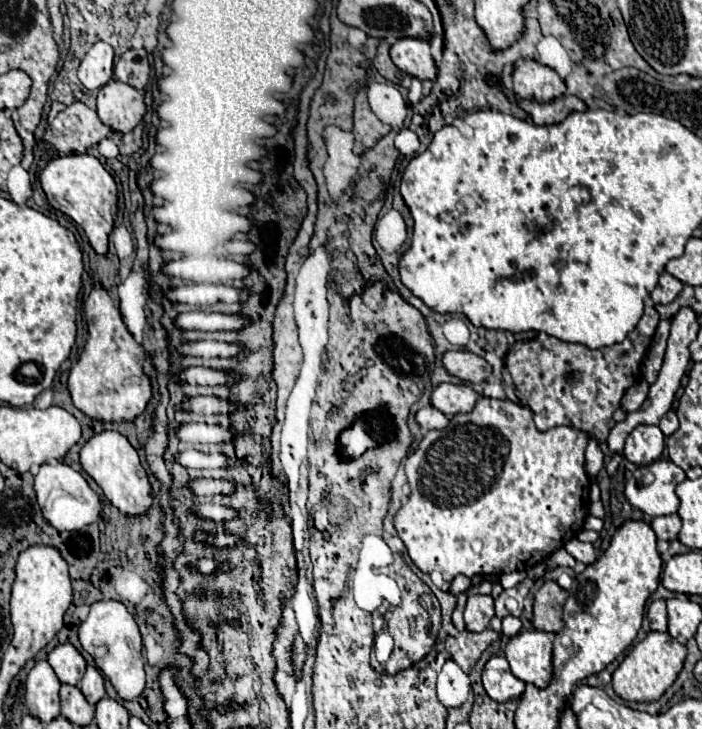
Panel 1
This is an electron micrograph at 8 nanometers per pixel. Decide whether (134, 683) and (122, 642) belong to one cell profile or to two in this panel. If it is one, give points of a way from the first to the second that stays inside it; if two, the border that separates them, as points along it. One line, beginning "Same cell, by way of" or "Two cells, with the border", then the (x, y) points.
Same cell, by way of (119, 664)

